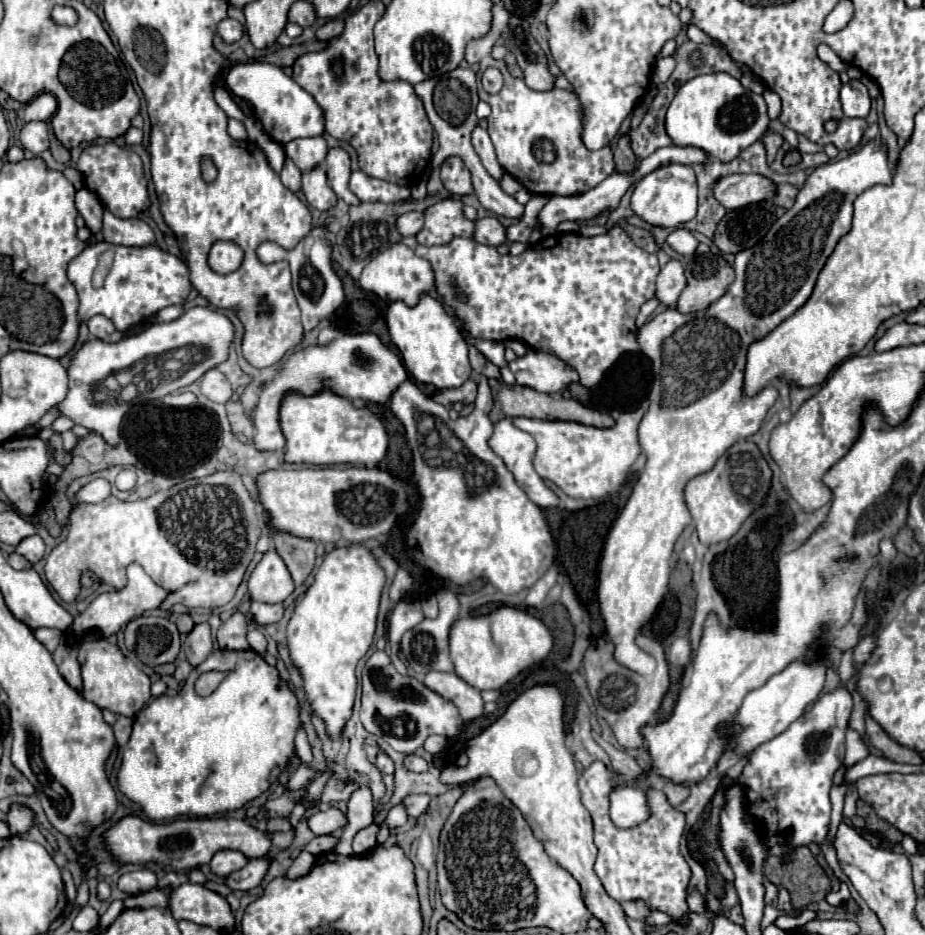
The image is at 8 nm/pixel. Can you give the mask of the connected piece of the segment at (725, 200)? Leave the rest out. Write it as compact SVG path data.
M727 175L719 179L715 197L727 209L739 209L757 201L771 199L777 193L777 185L763 175Z

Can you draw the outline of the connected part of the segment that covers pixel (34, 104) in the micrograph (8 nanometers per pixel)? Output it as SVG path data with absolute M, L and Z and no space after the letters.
M42 93L41 97L33 99L25 105L25 123L29 121L47 121L57 109L57 101L50 93Z

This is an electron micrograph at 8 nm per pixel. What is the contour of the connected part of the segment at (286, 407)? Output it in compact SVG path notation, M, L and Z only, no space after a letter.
M329 389L305 397L303 393L287 393L281 399L279 425L287 439L285 461L309 463L309 465L363 465L377 467L387 453L387 433L383 433L381 419L355 407L347 397L341 397Z

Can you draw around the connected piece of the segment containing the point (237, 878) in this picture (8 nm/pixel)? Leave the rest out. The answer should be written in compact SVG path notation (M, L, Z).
M251 859L243 869L233 871L225 879L225 883L233 891L249 891L263 881L263 877L267 873L267 867L269 867L267 859Z

